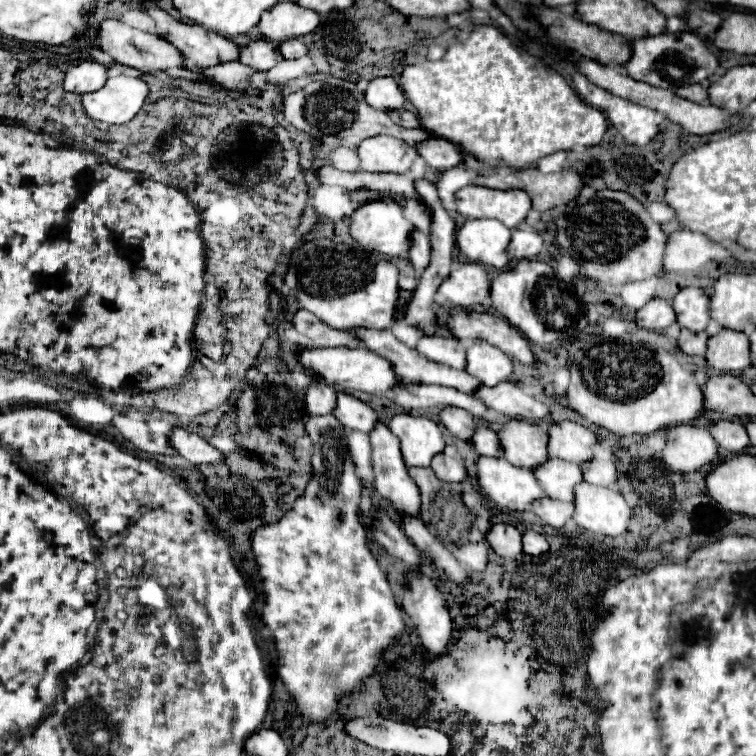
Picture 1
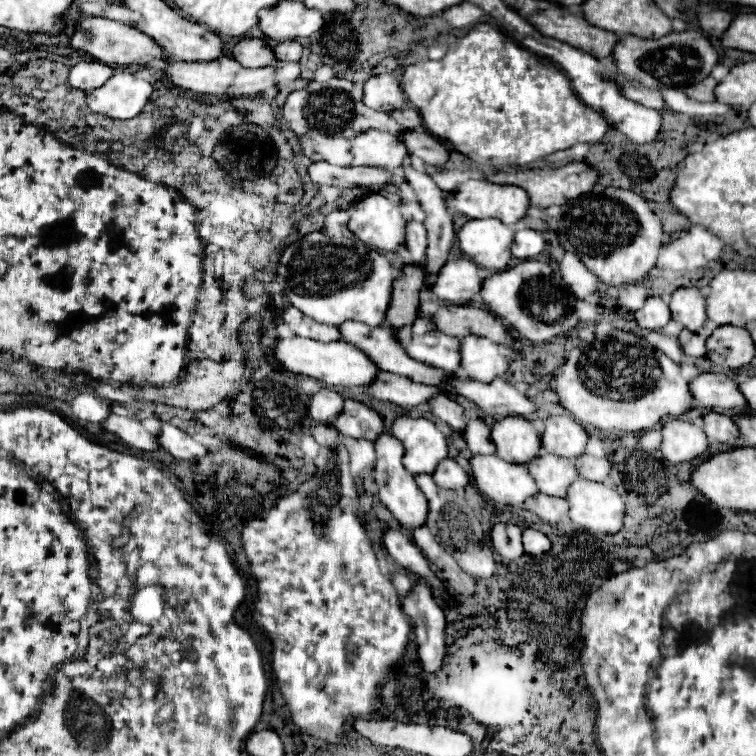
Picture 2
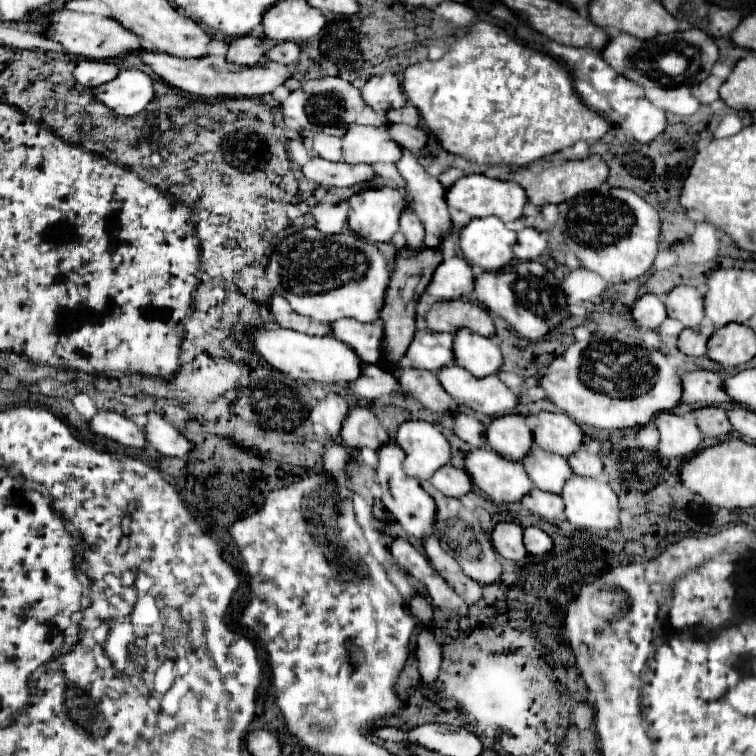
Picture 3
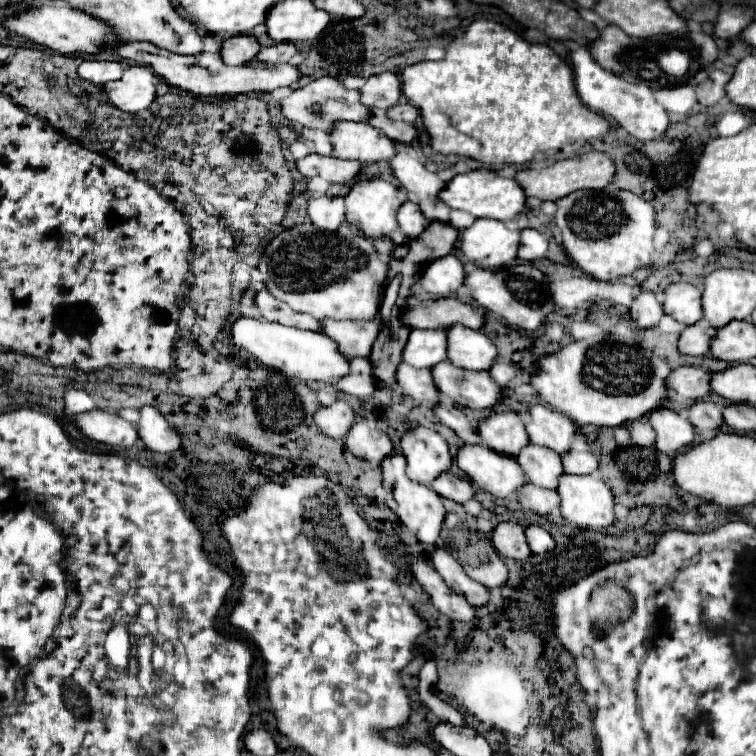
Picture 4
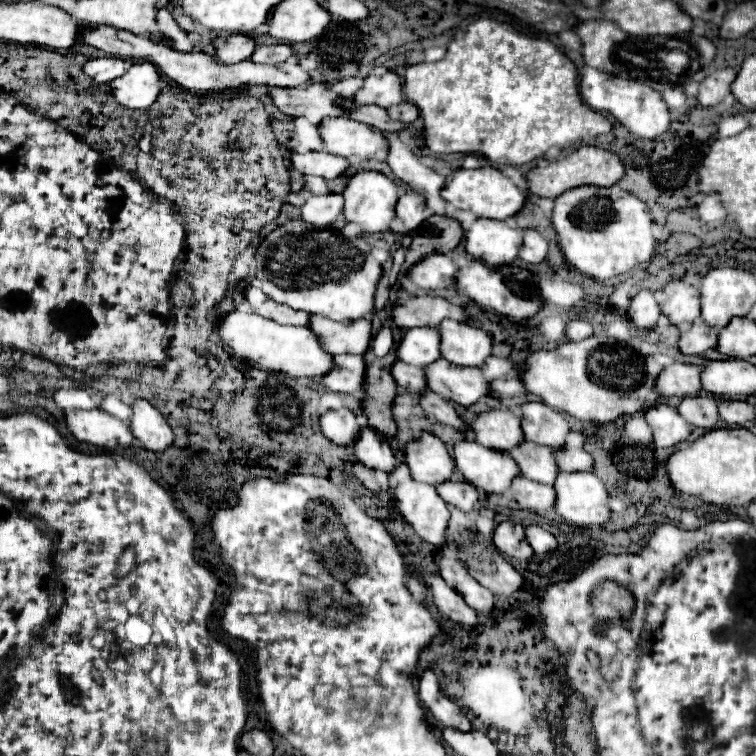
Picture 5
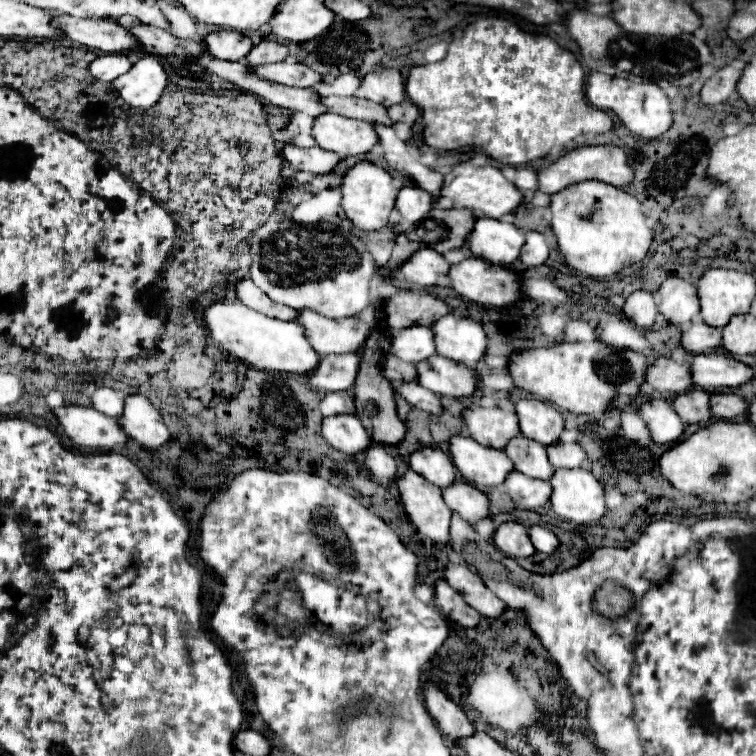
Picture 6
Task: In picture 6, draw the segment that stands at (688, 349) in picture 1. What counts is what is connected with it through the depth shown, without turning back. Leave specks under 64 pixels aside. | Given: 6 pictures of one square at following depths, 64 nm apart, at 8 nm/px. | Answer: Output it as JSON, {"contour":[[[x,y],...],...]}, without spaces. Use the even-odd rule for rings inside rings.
{"contour":[[[694,322],[690,330],[682,334],[682,346],[692,354],[704,354],[722,344],[722,330],[706,326],[704,322]]]}

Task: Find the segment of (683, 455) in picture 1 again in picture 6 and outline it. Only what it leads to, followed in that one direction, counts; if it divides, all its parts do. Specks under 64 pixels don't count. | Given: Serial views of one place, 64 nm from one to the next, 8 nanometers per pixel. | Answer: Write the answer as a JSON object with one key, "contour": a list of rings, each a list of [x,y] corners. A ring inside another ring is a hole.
{"contour":[[[650,398],[638,406],[638,416],[646,422],[656,444],[674,444],[684,436],[684,422],[676,416],[670,402]]]}

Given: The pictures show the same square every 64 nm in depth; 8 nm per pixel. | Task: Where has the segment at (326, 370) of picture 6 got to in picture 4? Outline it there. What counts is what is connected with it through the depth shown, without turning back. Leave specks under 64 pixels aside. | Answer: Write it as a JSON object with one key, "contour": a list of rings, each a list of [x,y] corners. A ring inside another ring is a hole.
{"contour":[[[350,358],[350,374],[340,378],[336,384],[338,392],[356,396],[356,398],[370,398],[374,396],[374,378],[372,378],[372,364],[364,358]]]}

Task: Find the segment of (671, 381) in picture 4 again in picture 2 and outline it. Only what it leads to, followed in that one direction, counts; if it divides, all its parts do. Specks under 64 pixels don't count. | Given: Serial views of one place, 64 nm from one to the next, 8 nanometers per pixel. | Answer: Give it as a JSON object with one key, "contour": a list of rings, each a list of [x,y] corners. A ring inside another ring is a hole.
{"contour":[[[704,372],[690,380],[690,394],[698,402],[698,408],[710,408],[710,410],[748,410],[746,400],[740,396],[736,382],[724,374],[712,374]]]}

